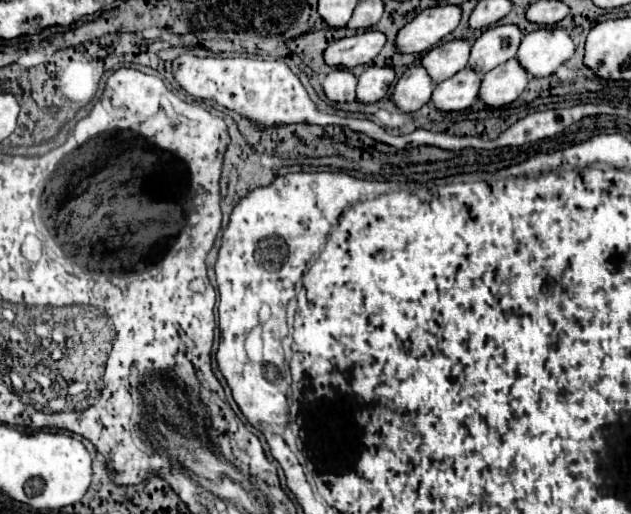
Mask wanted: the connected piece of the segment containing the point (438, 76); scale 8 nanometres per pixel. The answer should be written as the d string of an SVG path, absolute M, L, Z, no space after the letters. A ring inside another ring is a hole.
M453 39L449 43L433 47L429 53L423 55L421 65L425 65L427 73L433 77L435 83L441 83L453 77L457 71L467 67L471 53L471 43L465 39Z

